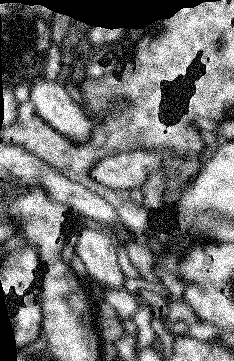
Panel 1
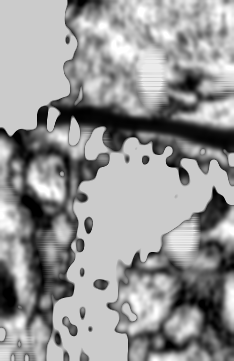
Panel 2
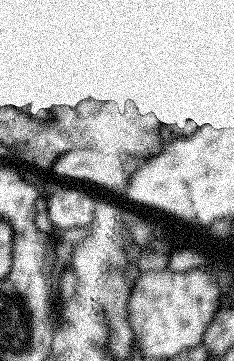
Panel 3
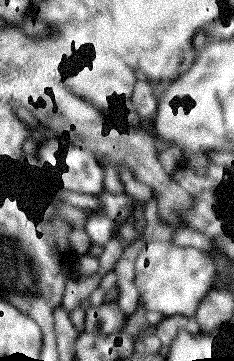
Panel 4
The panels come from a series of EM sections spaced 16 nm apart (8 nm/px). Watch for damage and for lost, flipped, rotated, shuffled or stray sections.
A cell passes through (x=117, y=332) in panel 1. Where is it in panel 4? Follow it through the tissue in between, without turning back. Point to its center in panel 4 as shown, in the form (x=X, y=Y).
(x=81, y=243)

